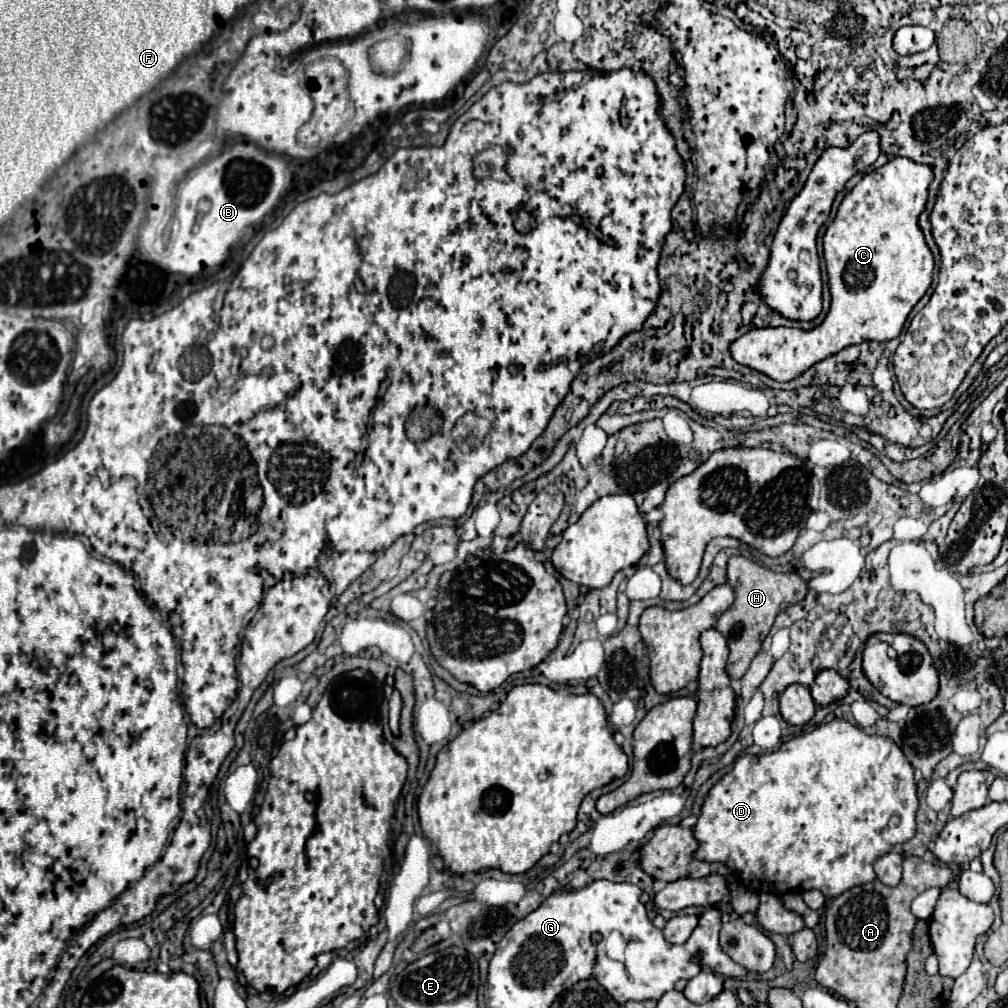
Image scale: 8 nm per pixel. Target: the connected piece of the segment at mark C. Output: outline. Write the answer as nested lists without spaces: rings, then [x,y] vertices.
[[[894,157],[886,165],[866,173],[862,181],[844,197],[836,219],[824,235],[824,259],[830,277],[832,305],[826,319],[814,329],[790,329],[790,327],[764,327],[750,329],[736,339],[730,347],[732,357],[748,365],[774,381],[792,381],[800,377],[814,363],[842,351],[848,345],[862,341],[890,341],[900,335],[908,313],[924,297],[932,283],[934,255],[926,245],[924,233],[918,225],[920,213],[926,209],[928,187],[934,177],[930,165],[918,165],[906,157]]]

